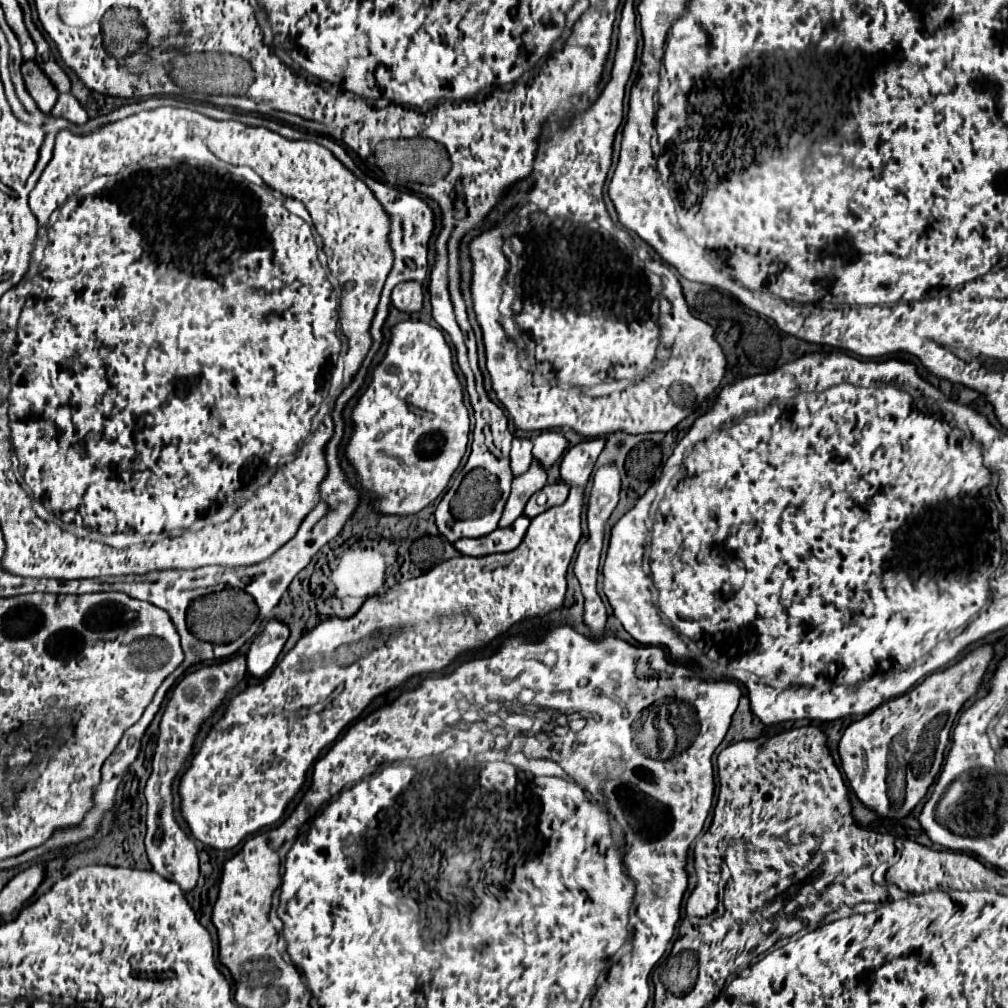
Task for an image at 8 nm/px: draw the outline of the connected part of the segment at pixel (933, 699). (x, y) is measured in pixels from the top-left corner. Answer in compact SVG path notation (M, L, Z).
M991 644L975 648L959 662L929 674L913 690L877 706L843 732L841 768L861 804L887 820L899 822L911 814L939 776L955 718L961 706L977 694L993 654Z

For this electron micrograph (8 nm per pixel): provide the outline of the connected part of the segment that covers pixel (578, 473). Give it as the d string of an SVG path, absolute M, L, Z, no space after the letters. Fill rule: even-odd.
M591 438L583 440L577 446L569 448L561 460L561 480L573 488L573 486L585 486L593 468L595 460L603 450L603 438Z

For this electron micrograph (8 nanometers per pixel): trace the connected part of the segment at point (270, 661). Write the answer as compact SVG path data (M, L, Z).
M271 620L265 630L253 640L245 660L247 674L251 678L263 678L277 662L277 656L283 650L283 644L289 638L289 628L277 620Z

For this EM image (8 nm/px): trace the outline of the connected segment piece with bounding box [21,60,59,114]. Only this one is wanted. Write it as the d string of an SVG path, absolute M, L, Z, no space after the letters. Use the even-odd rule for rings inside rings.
M25 62L21 66L21 72L23 72L23 82L25 82L25 88L27 92L31 94L31 98L35 100L37 108L43 112L43 114L49 114L51 108L55 106L57 102L57 90L51 82L47 82L47 78L43 78L43 72L39 70L39 66L35 66L35 62Z

